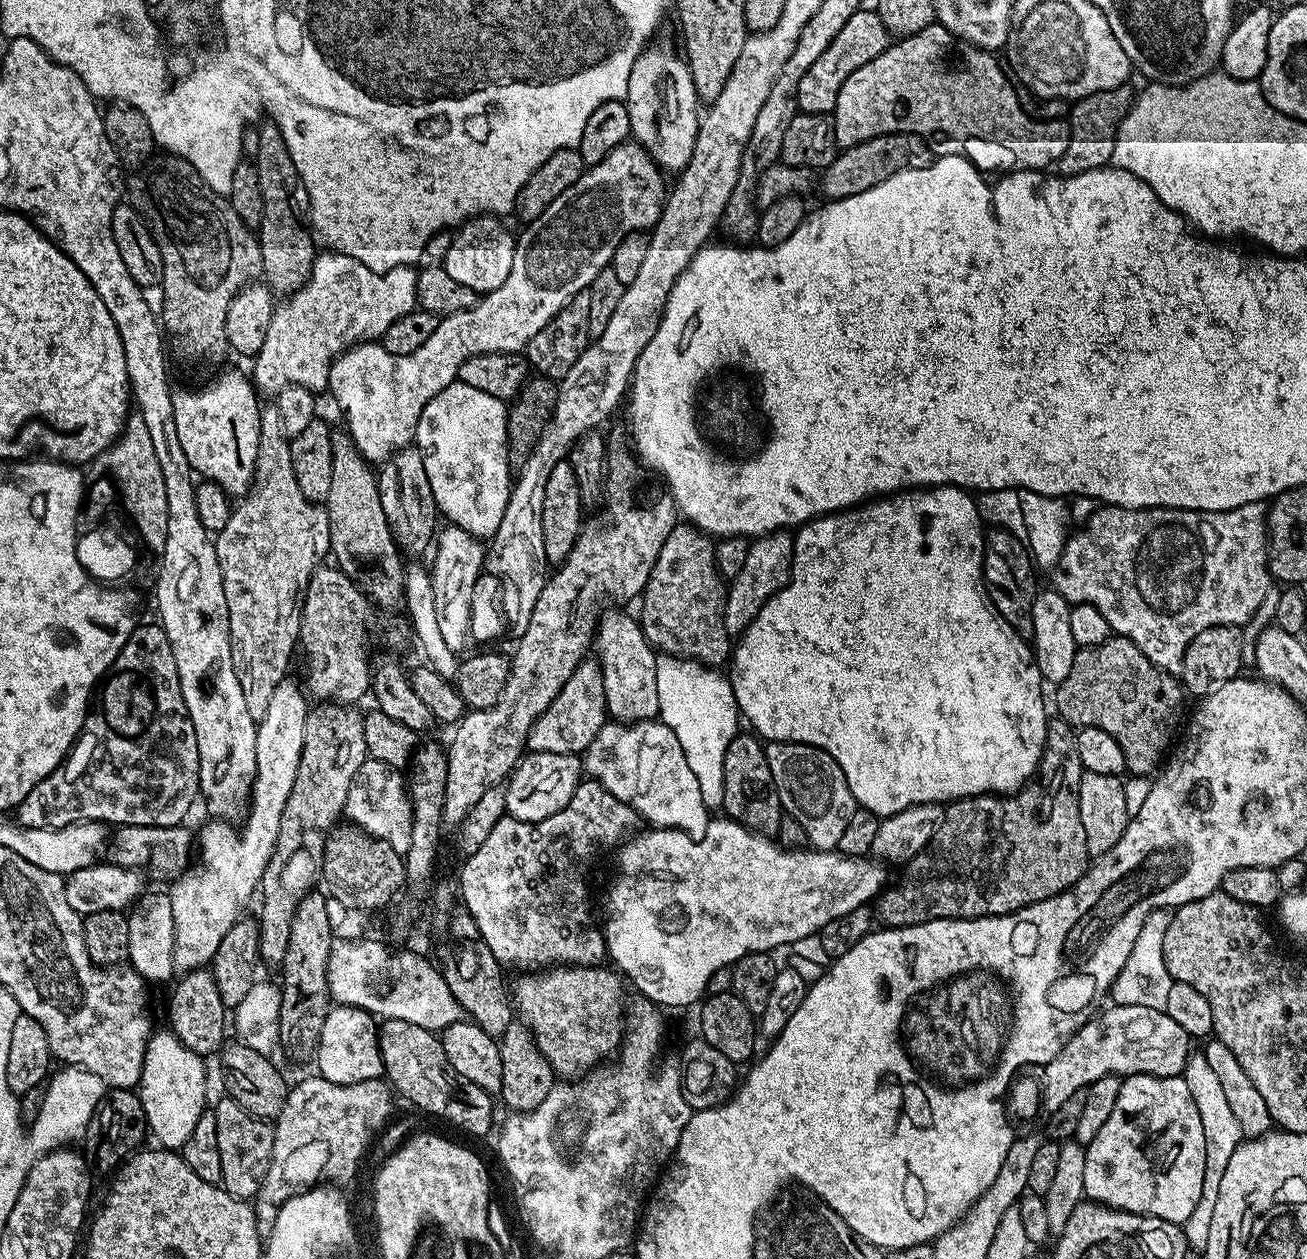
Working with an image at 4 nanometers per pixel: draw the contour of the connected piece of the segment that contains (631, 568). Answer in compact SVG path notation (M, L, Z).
M620 432L614 433L612 437L609 435L606 440L606 479L602 497L604 513L592 521L589 519L581 527L580 536L570 550L568 559L547 577L538 595L537 605L534 606L530 624L519 635L514 654L511 653L506 686L500 691L494 706L467 711L453 729L454 736L446 748L448 762L443 810L447 823L459 825L490 786L501 783L515 771L523 757L533 722L553 704L562 686L587 657L586 650L591 636L593 639L597 631L605 607L604 600L635 601L647 586L654 562L658 554L662 554L662 542L670 538L670 530L678 523L678 509L671 495L665 494L659 483L651 484L644 472L647 472L645 465L634 455L625 433L624 436Z

